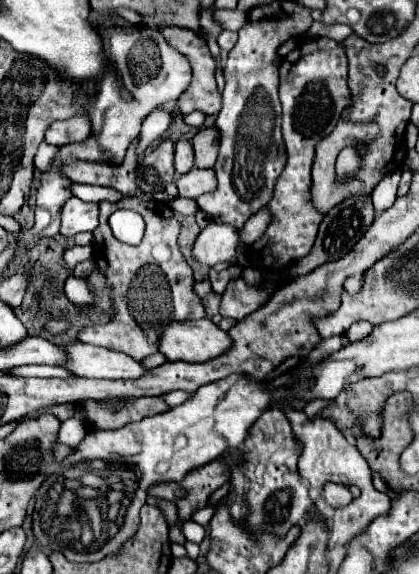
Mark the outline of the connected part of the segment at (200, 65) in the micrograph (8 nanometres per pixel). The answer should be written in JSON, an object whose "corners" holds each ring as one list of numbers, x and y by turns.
{"corners":[[166,27,162,29,164,31,164,39,168,41,168,45,172,49,176,49,180,55,184,55,190,63,190,69,192,69,192,81,188,85,188,89,178,97,176,101,176,111,182,113,182,115,188,115,192,111,202,111,206,115,216,115,220,111,220,103,222,103,222,93,216,85,216,79,214,79,214,59,208,51,208,45,204,39,200,39,198,35,194,35,192,31,186,31,186,29,176,29,176,27]]}

